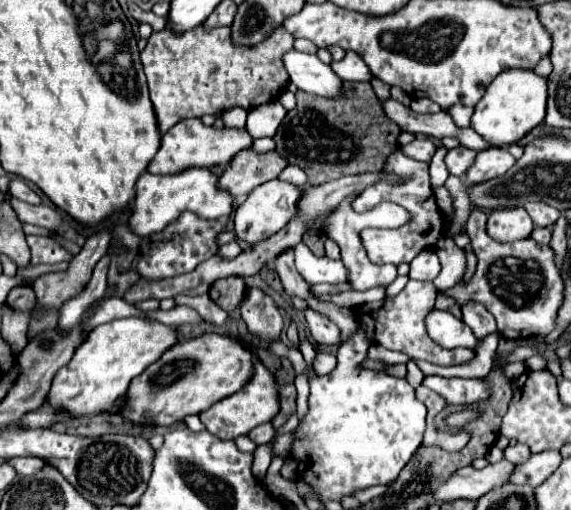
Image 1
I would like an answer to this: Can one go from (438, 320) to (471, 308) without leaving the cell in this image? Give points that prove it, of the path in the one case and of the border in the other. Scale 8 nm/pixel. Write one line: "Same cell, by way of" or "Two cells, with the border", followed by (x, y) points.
Two cells, with the border (463, 320), (472, 329), (472, 333), (474, 333), (480, 343)

